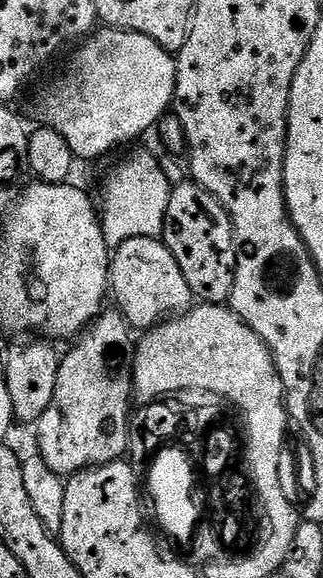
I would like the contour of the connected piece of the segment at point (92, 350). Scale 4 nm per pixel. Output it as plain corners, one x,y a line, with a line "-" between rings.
106,309
77,336
75,347
61,356
52,405
36,424
37,450
52,473
69,477
90,467
117,463
131,446
130,399
132,403
136,395
131,355
136,343
130,334
132,328
121,314

